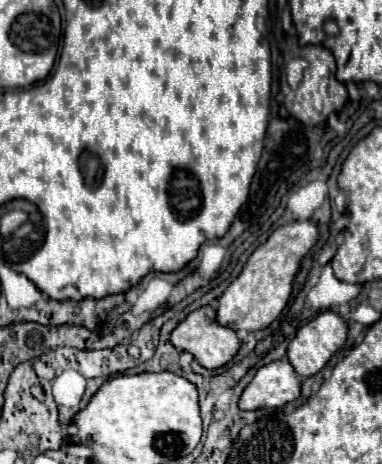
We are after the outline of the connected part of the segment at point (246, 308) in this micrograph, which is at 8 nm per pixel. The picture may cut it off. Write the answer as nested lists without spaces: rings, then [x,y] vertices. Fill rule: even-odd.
[[[296,220],[276,228],[266,244],[260,244],[252,256],[248,258],[246,266],[242,268],[236,282],[232,282],[226,292],[220,296],[218,306],[218,322],[232,330],[264,330],[274,320],[280,318],[282,310],[288,306],[294,278],[300,270],[302,258],[316,246],[320,240],[318,224],[314,220]]]

